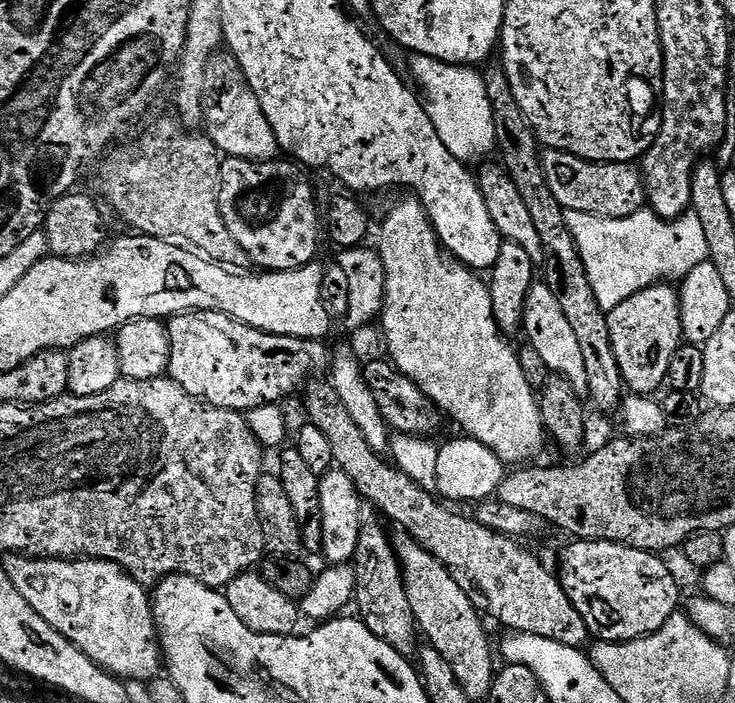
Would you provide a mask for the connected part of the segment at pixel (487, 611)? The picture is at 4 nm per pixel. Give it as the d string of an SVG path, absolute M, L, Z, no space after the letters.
M313 379L303 389L303 392L305 391L304 408L308 411L306 420L307 423L318 426L318 430L322 430L322 434L326 434L326 442L330 442L335 467L345 472L353 480L357 492L367 503L369 500L378 511L385 512L396 523L397 529L414 537L430 555L438 558L438 562L444 564L449 574L460 583L462 590L470 598L470 602L477 612L485 617L493 616L502 627L508 628L504 630L512 634L517 632L534 634L538 638L550 638L550 642L562 642L562 646L579 649L583 649L589 643L590 637L586 622L582 622L578 610L574 610L574 606L570 602L570 598L564 593L564 587L560 584L559 579L553 573L551 576L544 569L544 564L538 557L531 556L520 545L523 543L517 542L513 537L503 536L501 532L495 532L484 525L480 525L471 515L459 516L458 513L451 512L448 509L451 507L447 503L441 502L435 495L419 488L405 472L400 471L391 463L388 463L389 465L383 464L378 458L380 456L377 451L367 444L361 430L346 412L346 407L342 406L342 402L339 401L338 394L335 393L332 385L323 379L322 381L315 380Z

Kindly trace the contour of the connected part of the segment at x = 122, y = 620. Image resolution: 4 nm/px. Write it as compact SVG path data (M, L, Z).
M12 554L7 557L7 560L6 567L8 569L8 577L14 582L18 594L22 594L22 598L26 598L26 602L30 602L30 606L33 610L35 610L54 631L66 637L75 648L85 652L98 667L104 669L105 672L112 673L113 676L124 682L129 682L128 680L147 682L161 675L162 653L160 651L160 637L156 635L156 620L152 616L152 601L149 593L146 591L145 585L140 584L134 577L129 576L119 564L111 564L109 560L97 560L95 558L33 558L27 554Z

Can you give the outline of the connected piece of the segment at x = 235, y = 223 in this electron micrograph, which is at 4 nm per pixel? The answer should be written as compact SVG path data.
M230 156L220 161L220 178L216 189L218 206L226 230L238 242L245 257L257 264L257 269L265 272L289 272L305 268L316 257L316 243L322 240L322 216L316 213L316 196L312 184L303 176L299 163L288 158L274 160L243 160Z

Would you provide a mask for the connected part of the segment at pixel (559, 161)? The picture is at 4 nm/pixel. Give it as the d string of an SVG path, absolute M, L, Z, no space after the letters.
M550 148L541 155L540 165L550 194L554 194L565 212L581 211L603 219L622 219L639 211L645 203L644 182L632 164L596 164Z

